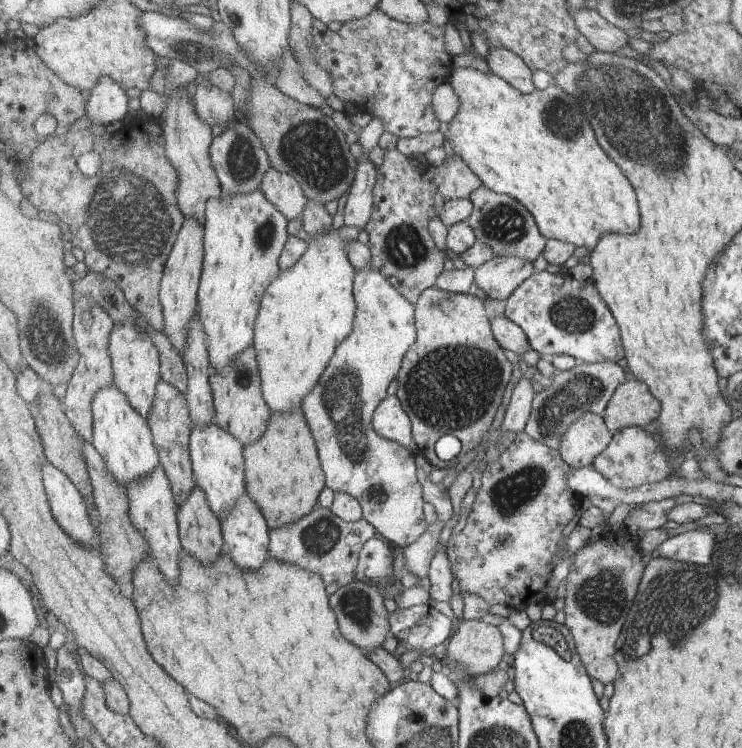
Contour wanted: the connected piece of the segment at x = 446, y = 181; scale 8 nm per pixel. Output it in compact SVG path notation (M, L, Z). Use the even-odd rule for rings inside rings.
M455 153L449 159L445 159L439 166L433 167L437 170L433 182L442 192L445 200L467 199L473 190L478 190L484 185L482 179L474 174L470 167Z

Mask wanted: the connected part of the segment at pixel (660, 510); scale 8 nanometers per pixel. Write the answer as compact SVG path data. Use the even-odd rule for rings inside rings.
M677 498L644 503L635 507L625 518L623 525L627 525L631 531L641 531L663 528L667 524L668 513L680 505Z

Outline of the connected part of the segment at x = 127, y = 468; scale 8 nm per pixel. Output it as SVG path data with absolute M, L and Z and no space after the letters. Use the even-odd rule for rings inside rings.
M114 382L95 396L92 410L93 444L104 459L106 470L119 485L129 488L133 482L150 476L160 466L158 448L155 447L148 420L143 418L141 412L135 410L130 399L114 386Z

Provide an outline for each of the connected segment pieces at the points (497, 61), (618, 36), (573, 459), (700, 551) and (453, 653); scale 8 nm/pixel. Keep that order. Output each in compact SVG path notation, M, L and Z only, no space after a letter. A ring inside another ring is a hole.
M490 50L487 62L492 74L505 79L517 90L523 93L531 93L536 90L535 84L533 84L533 71L511 50Z
M583 8L573 14L579 31L596 52L616 54L627 45L627 40L631 39L632 34L627 32L627 28L626 30L616 28L601 16L597 8L594 10Z
M584 413L563 436L560 452L572 469L591 467L611 445L614 435L606 426L603 416Z
M691 530L667 539L656 556L676 562L705 566L711 562L715 534L705 530Z
M478 620L465 621L446 643L446 656L461 663L473 677L497 670L506 654L504 637L497 626Z

